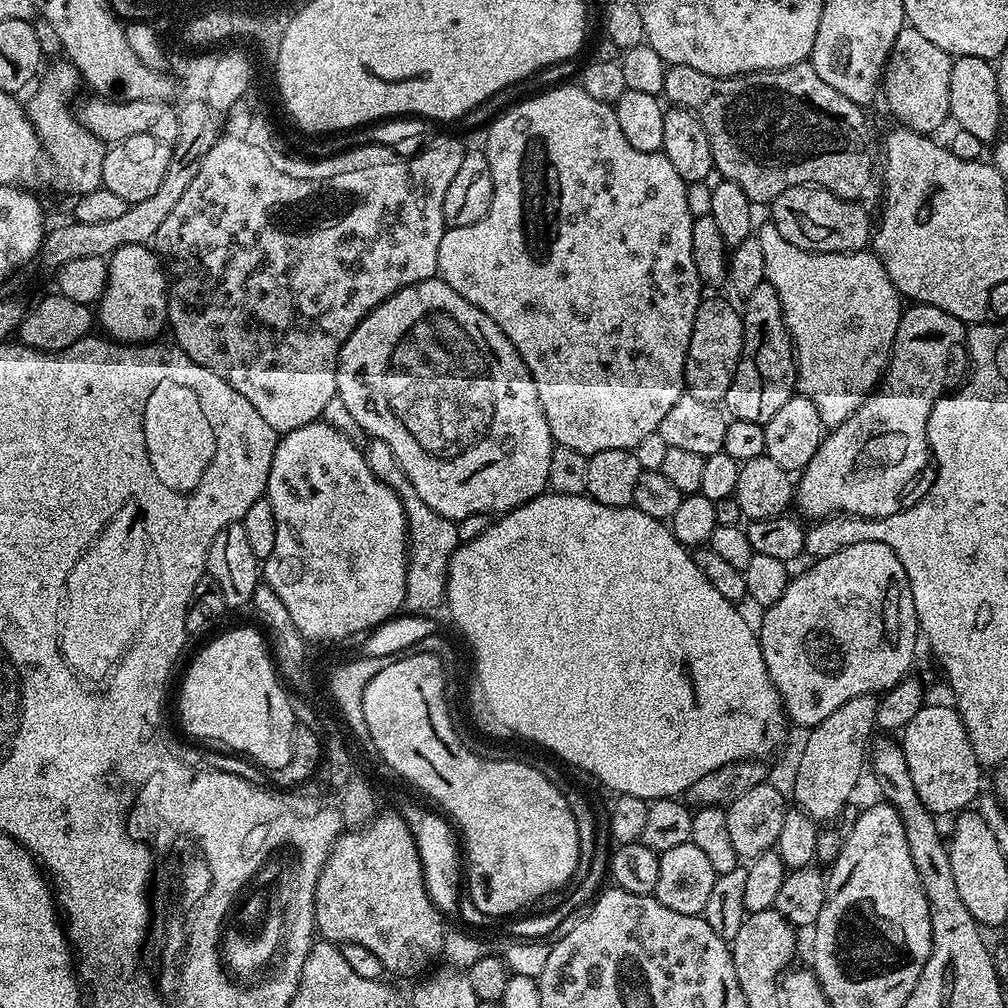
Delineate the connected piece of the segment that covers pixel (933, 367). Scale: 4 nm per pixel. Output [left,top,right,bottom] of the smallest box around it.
[794,303,969,522]

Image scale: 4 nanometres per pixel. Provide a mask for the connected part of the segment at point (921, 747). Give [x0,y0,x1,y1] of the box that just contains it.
[902,703,982,818]

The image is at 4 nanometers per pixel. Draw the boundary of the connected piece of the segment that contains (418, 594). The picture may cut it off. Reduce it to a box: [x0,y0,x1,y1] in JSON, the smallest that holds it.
[365,438,460,615]

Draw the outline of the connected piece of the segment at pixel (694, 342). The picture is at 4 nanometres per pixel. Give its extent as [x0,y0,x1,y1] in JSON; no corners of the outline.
[684,299,744,405]

